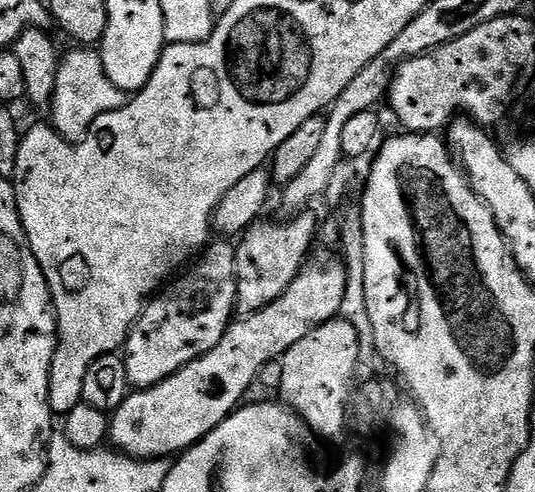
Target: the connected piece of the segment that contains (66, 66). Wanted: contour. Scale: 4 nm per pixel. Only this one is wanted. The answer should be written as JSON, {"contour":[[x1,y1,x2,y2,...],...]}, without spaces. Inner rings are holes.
{"contour":[[75,48,60,59,57,70,57,85,49,106,53,110,52,125,59,135,71,143,78,143,91,131,93,122,101,114,124,108,129,99,119,87,109,80,101,55,91,48]]}

